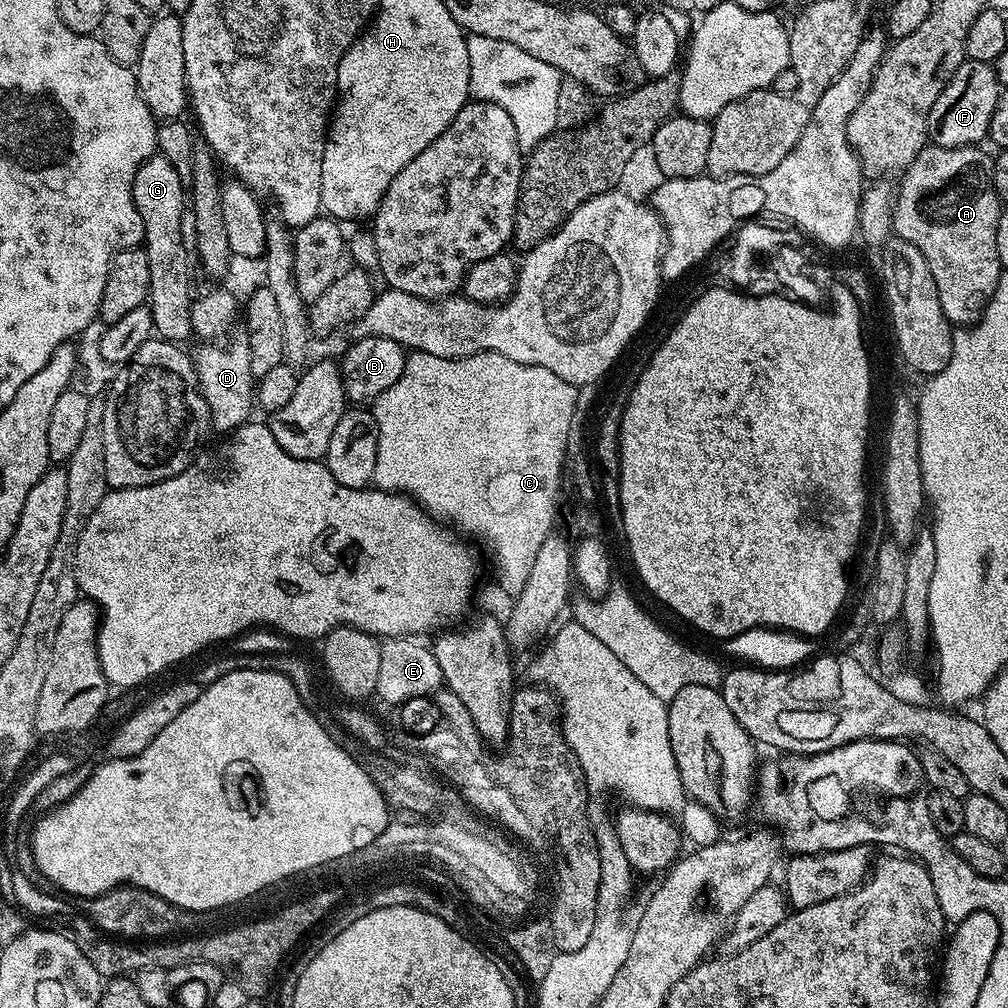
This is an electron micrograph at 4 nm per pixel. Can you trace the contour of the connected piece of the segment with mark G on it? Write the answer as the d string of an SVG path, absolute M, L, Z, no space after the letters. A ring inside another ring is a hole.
M159 152L155 153L146 162L140 164L135 172L134 182L131 186L131 198L135 209L143 224L144 238L142 247L149 263L150 286L148 287L148 309L152 316L153 329L161 339L169 343L184 344L189 337L193 337L190 314L192 313L190 294L190 264L188 262L188 249L182 242L181 220L186 210L186 186L178 177L178 170L174 169L169 160Z

